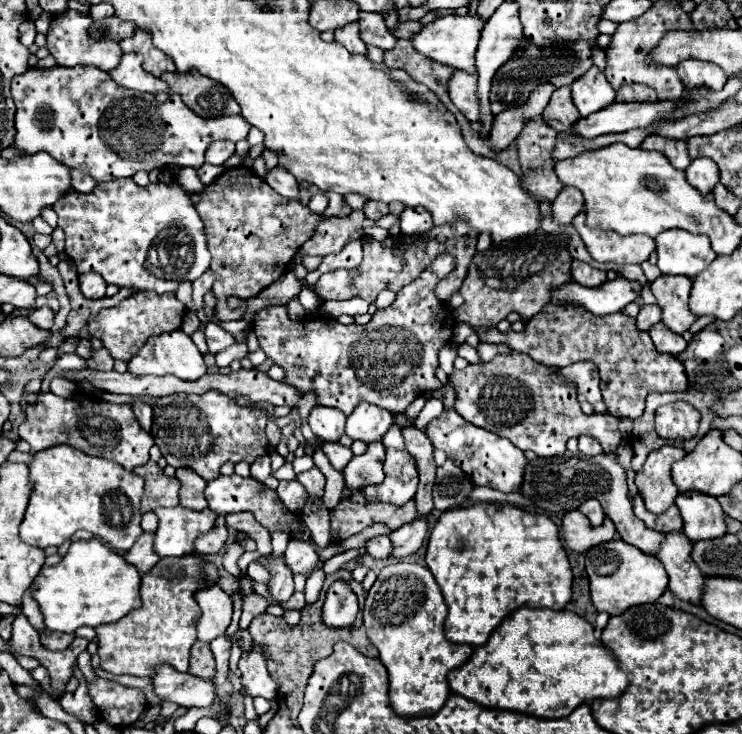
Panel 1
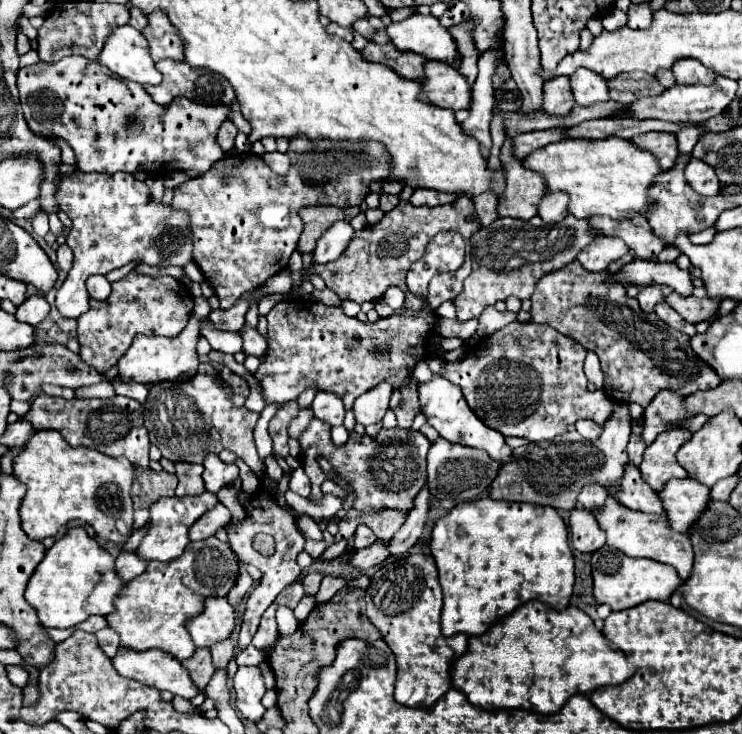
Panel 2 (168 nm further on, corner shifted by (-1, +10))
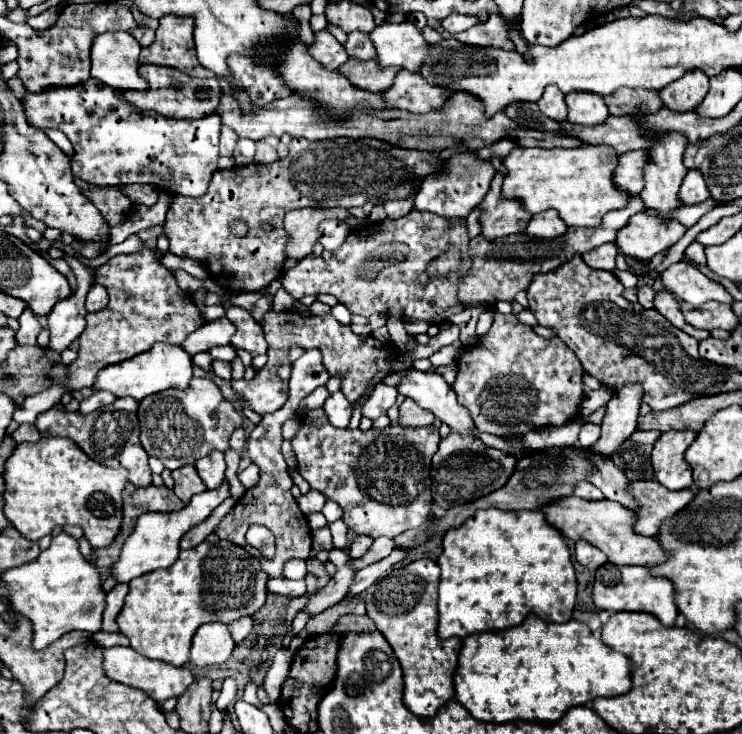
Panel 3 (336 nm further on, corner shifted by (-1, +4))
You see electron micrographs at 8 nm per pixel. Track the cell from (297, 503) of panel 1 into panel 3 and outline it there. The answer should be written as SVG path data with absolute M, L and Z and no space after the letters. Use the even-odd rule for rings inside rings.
M311 489L307 495L301 495L297 499L297 503L299 503L299 509L303 511L303 515L311 515L311 513L317 513L317 511L323 509L325 497L319 491L313 491Z

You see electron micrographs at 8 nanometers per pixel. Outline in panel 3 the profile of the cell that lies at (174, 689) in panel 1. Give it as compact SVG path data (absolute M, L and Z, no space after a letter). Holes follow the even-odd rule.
M131 647L103 649L103 671L109 679L113 679L117 683L125 683L125 685L135 687L135 689L141 689L143 693L147 693L155 701L163 701L163 699L169 699L169 697L179 697L195 681L187 667L177 667L175 669L175 667L169 667L167 663L151 661L151 659L139 655L137 651L133 651Z

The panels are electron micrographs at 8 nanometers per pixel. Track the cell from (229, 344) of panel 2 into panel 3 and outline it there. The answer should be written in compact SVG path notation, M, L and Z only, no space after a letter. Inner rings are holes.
M221 345L221 347L213 347L209 349L209 353L215 357L215 359L221 359L221 361L233 361L237 357L233 345Z

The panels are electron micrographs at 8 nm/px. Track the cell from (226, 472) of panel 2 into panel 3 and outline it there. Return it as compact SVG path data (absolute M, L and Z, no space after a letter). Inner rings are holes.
M211 451L207 457L203 457L195 463L195 469L197 469L199 477L203 479L203 483L207 485L207 489L221 485L221 479L223 479L221 467L225 467L225 459L223 459L221 451Z

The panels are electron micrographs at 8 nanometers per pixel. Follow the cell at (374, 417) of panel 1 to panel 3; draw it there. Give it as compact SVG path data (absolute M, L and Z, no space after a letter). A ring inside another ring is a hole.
M377 383L371 397L363 405L363 415L375 421L381 413L385 413L389 407L393 407L395 399L397 399L397 389L395 387L389 387L385 383Z

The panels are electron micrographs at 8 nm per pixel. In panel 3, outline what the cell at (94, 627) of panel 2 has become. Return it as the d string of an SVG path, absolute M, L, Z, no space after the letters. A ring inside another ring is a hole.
M123 583L115 585L115 589L111 593L107 593L107 607L103 613L103 627L101 627L103 631L111 631L111 633L119 631L115 619L117 619L119 611L123 609L125 595L127 595L127 585L123 585Z

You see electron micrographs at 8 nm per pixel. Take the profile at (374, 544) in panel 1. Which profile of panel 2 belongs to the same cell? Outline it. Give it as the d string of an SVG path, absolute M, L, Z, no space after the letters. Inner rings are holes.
M359 525L357 531L355 531L355 537L353 537L353 547L355 549L363 549L363 547L369 547L377 541L375 533L367 527L367 525Z

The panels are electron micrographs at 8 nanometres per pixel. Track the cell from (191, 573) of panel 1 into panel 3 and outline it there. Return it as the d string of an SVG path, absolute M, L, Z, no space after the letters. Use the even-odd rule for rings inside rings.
M205 541L193 549L181 551L173 567L133 579L125 597L125 607L116 621L137 653L181 667L187 663L195 631L203 623L219 621L229 625L233 619L259 611L269 595L267 581L269 575L261 569L259 559L249 555L243 547L229 541Z

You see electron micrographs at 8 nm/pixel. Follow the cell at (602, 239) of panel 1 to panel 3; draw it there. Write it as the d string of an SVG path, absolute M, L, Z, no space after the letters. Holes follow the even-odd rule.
M637 213L633 215L633 221L619 231L615 243L623 255L637 261L651 261L657 253L677 243L685 231L687 229L675 219L669 219L667 223L663 219Z

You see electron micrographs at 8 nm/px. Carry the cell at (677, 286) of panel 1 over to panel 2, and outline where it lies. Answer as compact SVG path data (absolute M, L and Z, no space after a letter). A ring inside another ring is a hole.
M673 291L667 299L665 299L687 323L699 323L699 321L709 321L713 317L713 313L719 307L719 301L709 301L705 299L695 299L693 295L683 297L677 291Z

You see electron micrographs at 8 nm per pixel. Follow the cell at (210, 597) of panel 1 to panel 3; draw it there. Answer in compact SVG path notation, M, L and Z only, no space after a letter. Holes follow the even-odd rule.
M209 623L197 629L189 653L187 665L191 667L207 667L225 663L231 657L235 643L229 635L227 625L223 623Z

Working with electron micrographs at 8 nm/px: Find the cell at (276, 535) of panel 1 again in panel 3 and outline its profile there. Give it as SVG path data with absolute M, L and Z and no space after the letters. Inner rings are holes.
M191 379L189 387L179 391L179 389L169 389L151 397L145 397L139 403L139 427L141 427L141 445L143 449L151 455L157 457L165 469L175 471L183 465L193 465L197 459L209 455L211 451L227 451L229 449L229 437L237 427L243 427L243 417L235 411L235 407L223 399L219 387L209 379Z

